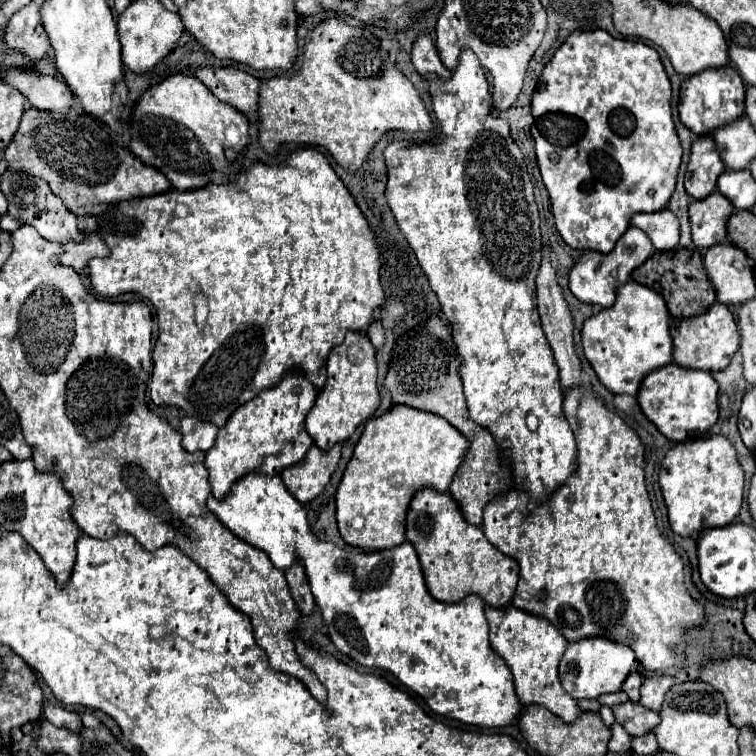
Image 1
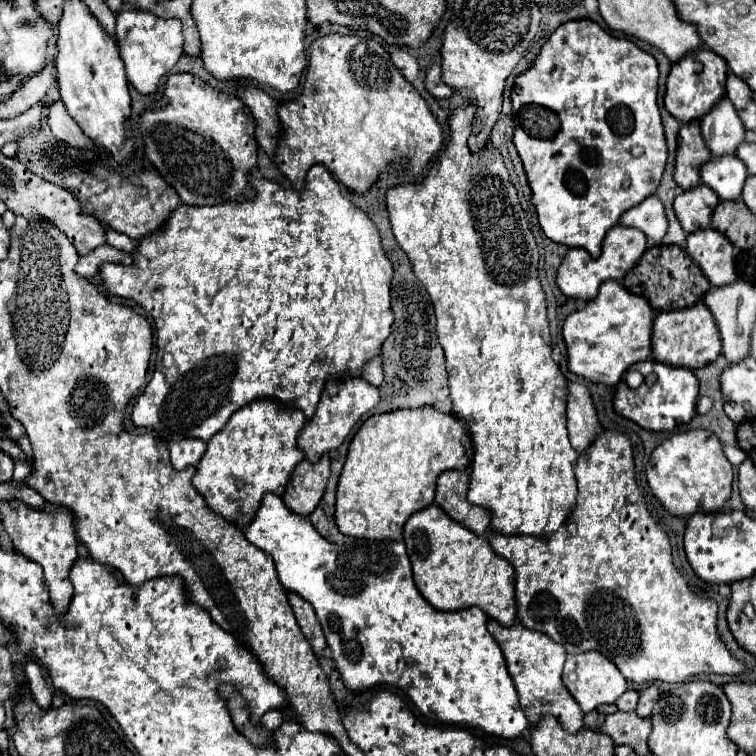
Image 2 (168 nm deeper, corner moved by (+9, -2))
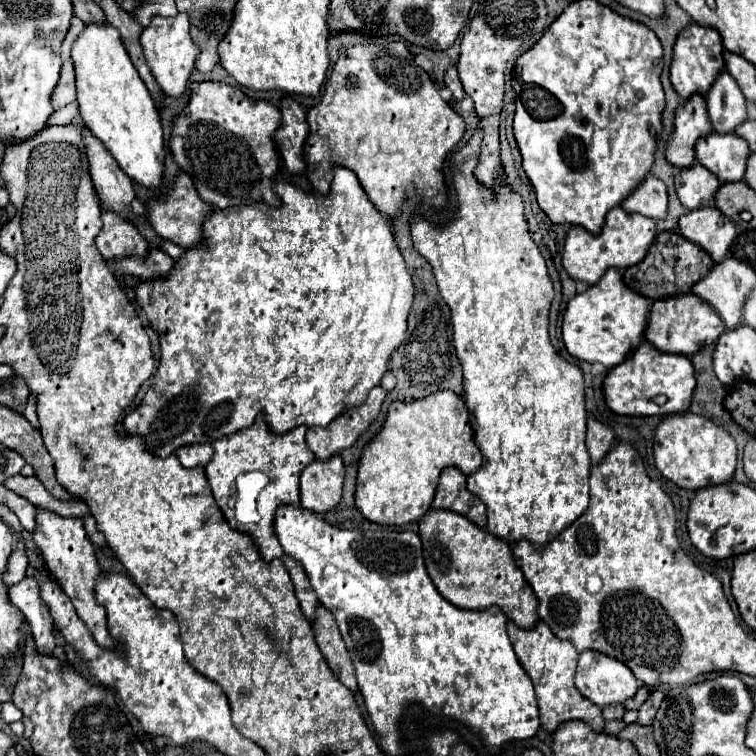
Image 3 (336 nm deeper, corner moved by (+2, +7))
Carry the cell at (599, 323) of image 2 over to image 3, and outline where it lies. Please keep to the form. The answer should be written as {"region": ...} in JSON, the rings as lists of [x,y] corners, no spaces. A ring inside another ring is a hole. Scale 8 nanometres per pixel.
{"region":[[[608,268],[604,276],[592,284],[586,292],[576,294],[562,316],[562,338],[566,350],[584,362],[600,362],[606,368],[614,368],[624,362],[644,340],[644,328],[648,322],[650,302],[630,290],[616,268]]]}

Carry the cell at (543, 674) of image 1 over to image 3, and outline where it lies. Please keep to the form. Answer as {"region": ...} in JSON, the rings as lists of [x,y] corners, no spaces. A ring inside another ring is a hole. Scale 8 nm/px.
{"region":[[[508,622],[508,636],[512,640],[512,646],[514,646],[514,652],[520,660],[520,664],[524,666],[524,670],[528,672],[528,676],[534,682],[542,728],[546,732],[554,734],[556,728],[564,722],[584,720],[596,732],[602,732],[604,730],[602,710],[598,706],[594,706],[592,702],[588,702],[574,686],[574,672],[576,672],[576,664],[578,664],[580,654],[572,646],[572,642],[556,638],[544,622],[538,622],[536,628],[532,628],[532,630],[522,630],[514,622]]]}

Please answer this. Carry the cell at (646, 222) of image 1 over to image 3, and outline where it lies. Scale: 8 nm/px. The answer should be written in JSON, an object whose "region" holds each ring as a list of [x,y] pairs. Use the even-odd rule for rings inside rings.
{"region":[[[648,174],[632,194],[620,204],[626,212],[638,212],[642,216],[660,220],[666,216],[668,210],[668,194],[664,182],[660,182],[656,176]]]}

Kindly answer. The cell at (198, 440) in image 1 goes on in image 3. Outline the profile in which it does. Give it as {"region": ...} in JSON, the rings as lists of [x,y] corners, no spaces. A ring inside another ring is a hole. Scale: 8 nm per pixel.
{"region":[[[188,444],[188,446],[182,446],[180,450],[176,450],[176,456],[180,460],[180,464],[184,464],[186,468],[192,468],[192,466],[206,466],[210,460],[212,460],[212,444]]]}

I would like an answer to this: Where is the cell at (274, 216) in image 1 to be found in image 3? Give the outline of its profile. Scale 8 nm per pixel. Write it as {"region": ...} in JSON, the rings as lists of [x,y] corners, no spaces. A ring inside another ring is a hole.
{"region":[[[342,166],[334,168],[332,192],[326,196],[306,194],[304,190],[288,182],[278,182],[276,194],[282,200],[280,208],[272,208],[264,202],[258,202],[236,210],[236,216],[226,216],[226,210],[214,210],[204,222],[204,246],[186,250],[184,256],[176,260],[174,270],[168,278],[140,282],[136,286],[136,300],[144,308],[148,324],[158,332],[160,338],[160,364],[152,378],[152,390],[146,392],[142,404],[124,418],[124,428],[128,434],[140,436],[146,444],[146,450],[158,458],[168,458],[180,446],[214,442],[226,434],[248,428],[258,414],[264,414],[264,420],[276,434],[284,434],[300,424],[308,428],[328,426],[336,416],[344,414],[348,408],[356,408],[366,402],[368,392],[376,384],[380,384],[384,372],[388,370],[388,360],[392,352],[406,338],[408,314],[414,302],[414,284],[386,218],[368,200],[356,174]]]}

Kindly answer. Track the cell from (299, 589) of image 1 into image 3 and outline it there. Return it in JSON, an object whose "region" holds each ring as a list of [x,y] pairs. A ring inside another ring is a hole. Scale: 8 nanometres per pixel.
{"region":[[[324,606],[316,610],[316,620],[312,622],[312,630],[332,672],[338,676],[338,680],[344,686],[348,686],[352,692],[358,692],[356,674],[352,674],[352,662],[348,662],[348,650],[344,646],[344,640],[340,638],[336,620]]]}

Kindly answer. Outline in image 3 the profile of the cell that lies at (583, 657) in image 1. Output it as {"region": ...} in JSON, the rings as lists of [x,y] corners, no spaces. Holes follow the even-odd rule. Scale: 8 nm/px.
{"region":[[[592,650],[580,654],[574,684],[584,698],[600,708],[624,704],[640,688],[628,666]]]}

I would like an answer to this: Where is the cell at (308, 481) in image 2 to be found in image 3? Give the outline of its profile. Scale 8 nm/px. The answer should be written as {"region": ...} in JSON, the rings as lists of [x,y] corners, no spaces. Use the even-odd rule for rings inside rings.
{"region":[[[336,454],[334,458],[320,462],[314,460],[300,476],[302,508],[316,514],[326,514],[336,508],[342,498],[344,486],[344,462]]]}

